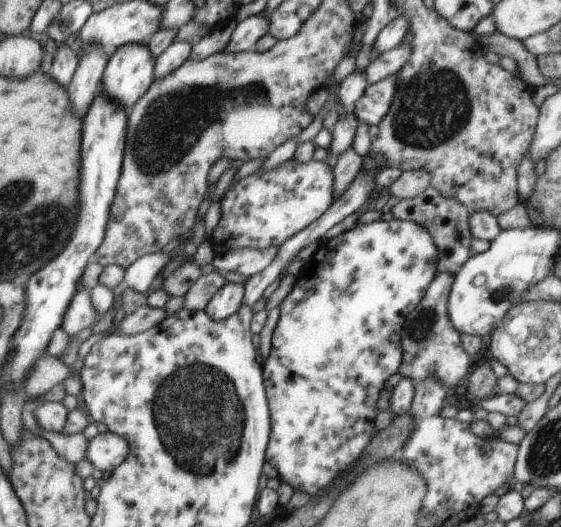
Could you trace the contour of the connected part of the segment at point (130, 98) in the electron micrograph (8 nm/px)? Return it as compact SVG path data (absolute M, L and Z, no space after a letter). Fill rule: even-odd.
M149 42L127 43L126 46L113 50L102 83L105 95L111 95L111 99L115 99L121 107L125 107L127 112L130 113L138 106L139 101L149 93L158 78L158 61L155 53L151 51Z

